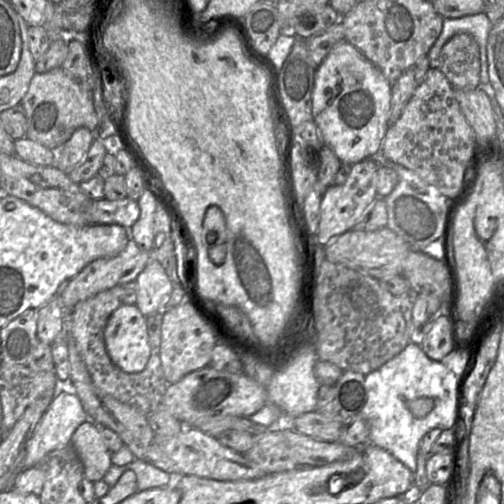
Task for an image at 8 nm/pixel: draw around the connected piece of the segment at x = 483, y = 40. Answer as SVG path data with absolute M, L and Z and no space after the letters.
M483 12L460 18L444 19L441 33L428 53L431 68L438 68L440 51L452 36L457 33L468 33L474 37L480 48L480 83L489 83L487 41L492 27L489 18Z

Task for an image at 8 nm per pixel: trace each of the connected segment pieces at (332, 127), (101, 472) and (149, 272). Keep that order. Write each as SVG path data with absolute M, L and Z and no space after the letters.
M341 40L333 46L315 72L312 119L325 145L333 149L341 163L353 165L380 152L388 129L391 96L392 84L357 48L346 40Z
M86 420L72 435L71 445L84 468L84 477L91 482L102 480L112 465L111 452L105 444L98 425Z
M151 252L150 260L144 270L137 276L135 281L138 286L135 305L145 317L156 313L160 307L163 306L163 303L167 301L172 292L172 283L170 279L168 278L162 265L156 259L151 257Z

